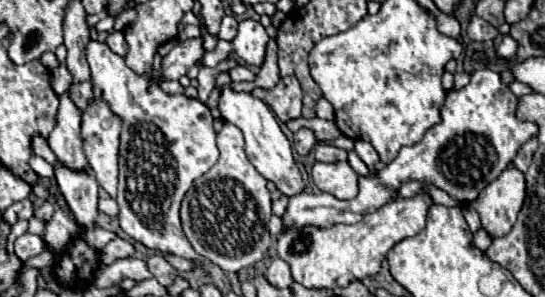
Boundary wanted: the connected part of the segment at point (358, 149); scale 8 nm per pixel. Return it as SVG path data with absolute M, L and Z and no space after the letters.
M355 141L355 153L363 159L363 163L373 169L379 163L379 155L377 151L367 143L367 141Z

